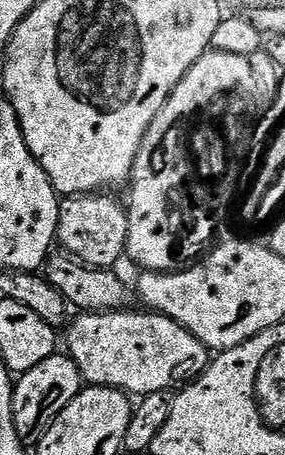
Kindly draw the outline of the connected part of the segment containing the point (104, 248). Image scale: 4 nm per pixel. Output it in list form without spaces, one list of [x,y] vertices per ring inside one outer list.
[[[91,193],[89,195],[76,195],[66,197],[58,205],[58,237],[57,242],[62,243],[61,250],[69,253],[79,263],[95,269],[110,269],[114,262],[126,254],[126,238],[128,237],[128,211],[113,199],[110,193]]]

